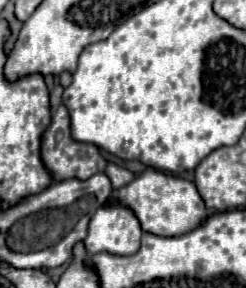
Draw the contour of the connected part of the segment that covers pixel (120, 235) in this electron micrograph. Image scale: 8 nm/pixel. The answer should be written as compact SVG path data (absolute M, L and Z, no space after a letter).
M102 206L90 220L84 240L88 254L134 254L140 248L140 222L132 210L124 206Z

